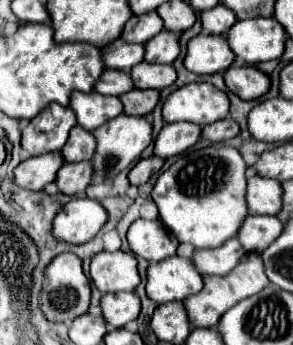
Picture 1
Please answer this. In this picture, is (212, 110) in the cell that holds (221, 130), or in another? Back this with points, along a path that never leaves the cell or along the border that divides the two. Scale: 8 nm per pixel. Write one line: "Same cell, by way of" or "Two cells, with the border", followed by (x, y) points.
Two cells, with the border (202, 128), (206, 125), (209, 125), (210, 123), (215, 123), (216, 121), (227, 119), (228, 117)

